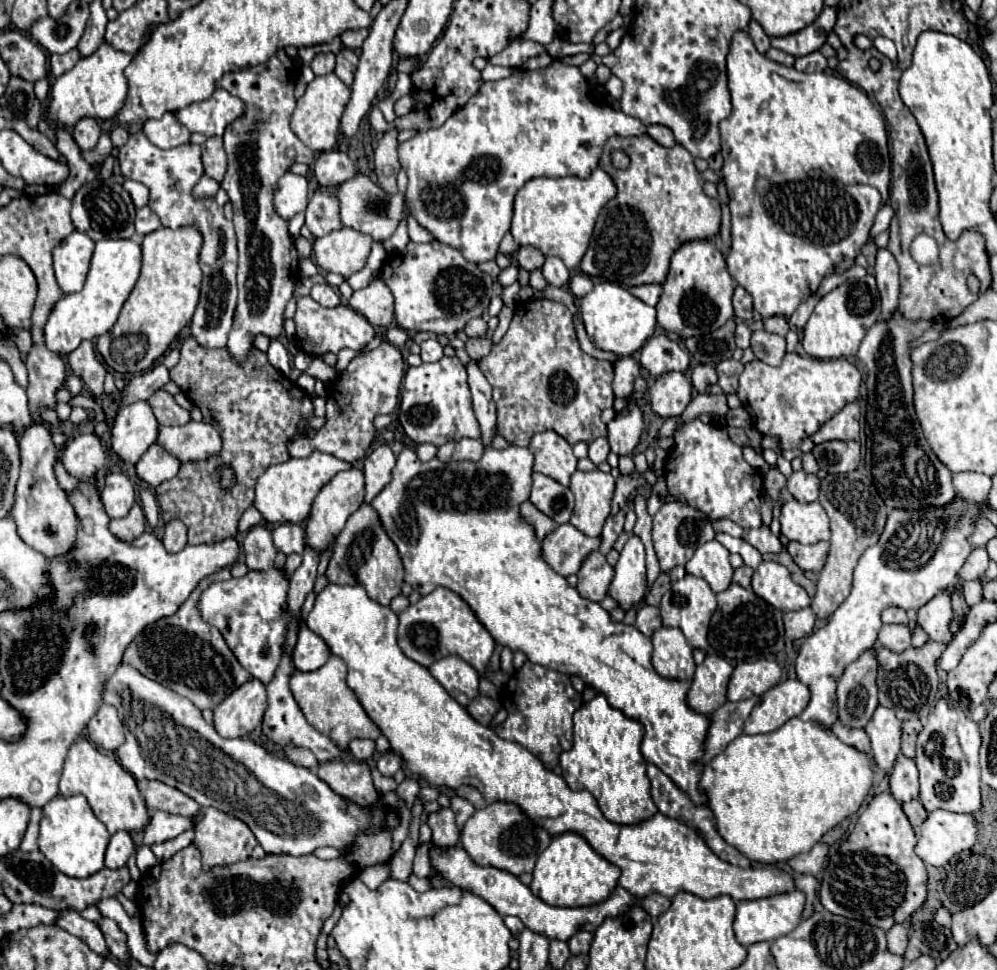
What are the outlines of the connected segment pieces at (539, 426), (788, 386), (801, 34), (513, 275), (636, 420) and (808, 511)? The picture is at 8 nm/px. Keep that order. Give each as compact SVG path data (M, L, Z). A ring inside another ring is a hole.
M550 299L520 303L506 335L478 361L478 367L494 389L498 435L508 443L528 447L532 435L546 429L556 431L570 445L606 437L600 413L614 401L614 367L610 361L594 359L580 349L572 313L562 303Z
M788 353L780 367L770 367L758 359L748 363L740 375L738 399L742 401L742 405L750 413L754 427L762 435L776 437L780 443L780 449L788 451L788 449L800 447L800 443L808 435L814 435L828 419L832 419L832 415L836 415L836 411L840 411L840 407L856 401L858 393L860 393L860 383L862 383L860 371L852 363L848 363L846 359L824 361L824 359L814 359L814 357L800 357L798 353Z
M824 7L822 13L816 17L816 21L812 25L804 27L798 33L786 35L786 37L774 37L772 47L782 49L782 51L786 51L794 57L810 55L826 43L834 25L836 25L836 9L834 7Z
M510 265L510 267L502 269L502 273L500 273L498 281L500 281L500 285L502 285L502 287L506 287L506 285L512 285L512 283L516 283L516 281L518 281L518 267Z
M630 401L626 405L626 409L608 423L610 451L616 453L618 457L632 455L632 451L636 449L636 445L640 441L642 429L644 429L642 409L638 407L636 401Z
M792 499L784 503L780 525L782 525L782 535L786 535L788 541L814 545L830 539L828 515L818 501L798 503L796 499Z

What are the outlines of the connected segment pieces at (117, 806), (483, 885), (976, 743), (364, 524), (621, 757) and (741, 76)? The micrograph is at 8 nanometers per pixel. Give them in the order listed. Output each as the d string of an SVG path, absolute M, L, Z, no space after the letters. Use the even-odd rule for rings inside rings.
M78 739L72 743L60 777L60 795L76 793L88 797L96 817L106 825L110 835L114 835L116 831L142 833L144 827L150 823L150 813L140 797L140 791L136 789L136 779L132 779L132 775L128 775L128 771L120 767L116 757L106 755L88 739Z
M428 843L430 849L430 867L436 873L436 877L444 879L448 885L458 887L462 891L470 891L478 897L482 897L486 903L490 903L502 917L504 915L514 915L518 919L522 919L524 927L528 927L530 931L540 931L540 935L548 935L548 939L560 939L560 941L568 941L576 931L596 931L596 927L600 927L600 923L608 917L616 919L616 915L624 915L624 911L628 911L628 907L634 907L636 903L640 903L640 899L636 899L632 893L628 893L624 887L616 887L614 893L598 905L592 907L552 907L546 905L542 899L538 899L536 895L532 895L532 891L520 883L520 879L512 873L500 871L496 867L480 867L476 865L468 853L460 847L436 847L434 843Z
M942 697L932 715L928 715L932 729L922 729L916 741L916 767L920 773L920 801L924 809L936 811L946 809L952 813L976 813L980 809L980 733L978 725L968 719L964 705L950 709Z
M360 505L356 513L350 515L346 527L336 537L336 545L326 569L328 583L360 583L370 599L376 599L380 605L388 607L394 595L400 595L404 577L404 567L398 555L396 545L384 533L374 509L370 505Z
M602 693L574 713L572 749L560 755L562 777L572 791L590 791L604 817L616 825L638 825L658 811L650 795L646 759L640 753L644 725L614 709Z
M738 31L732 37L732 45L730 45L730 53L728 53L728 89L732 93L732 115L720 123L720 141L722 141L722 157L724 157L722 177L724 177L724 183L728 187L728 197L732 201L730 203L730 213L732 213L732 243L730 243L730 253L726 255L728 273L732 275L732 279L738 285L742 285L752 295L754 309L764 319L766 317L774 317L774 315L790 317L798 309L798 305L802 301L806 301L810 295L816 293L820 281L826 275L832 273L834 263L838 263L844 257L852 257L854 259L860 253L862 245L870 237L870 229L872 229L874 217L880 211L880 207L884 205L880 193L882 191L888 191L891 179L890 155L888 155L888 145L886 145L886 137L888 135L886 135L886 127L884 127L884 117L882 117L880 109L876 109L872 105L872 101L864 95L864 91L860 91L858 87L850 85L850 82L846 79L838 77L834 73L820 72L808 74L796 71L794 67L784 67L780 63L774 63L774 61L766 59L764 55L760 55L756 51L750 35L744 33L744 31ZM806 173L810 173L808 179L804 179Z

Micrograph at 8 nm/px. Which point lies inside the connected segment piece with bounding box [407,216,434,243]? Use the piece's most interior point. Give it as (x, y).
(416, 233)

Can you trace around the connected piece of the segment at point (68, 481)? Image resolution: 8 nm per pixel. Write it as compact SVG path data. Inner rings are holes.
M58 461L58 465L56 465L56 477L58 477L58 481L60 481L60 487L64 489L64 491L76 491L76 487L80 485L80 481L76 479L76 477L72 477L72 475L68 475L66 471L64 471L64 467L60 465L60 461Z

